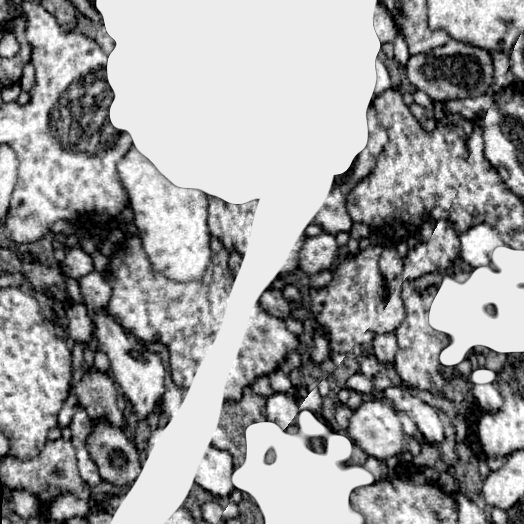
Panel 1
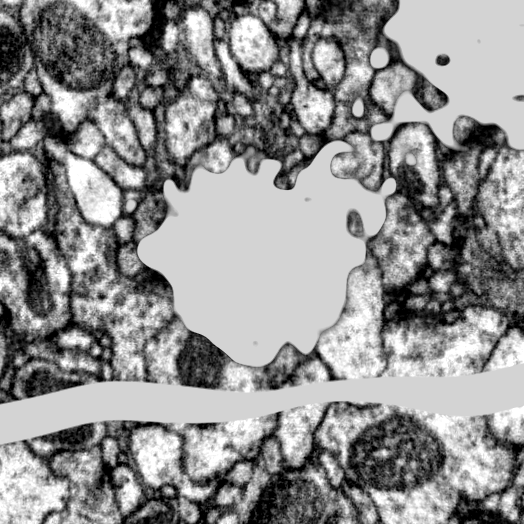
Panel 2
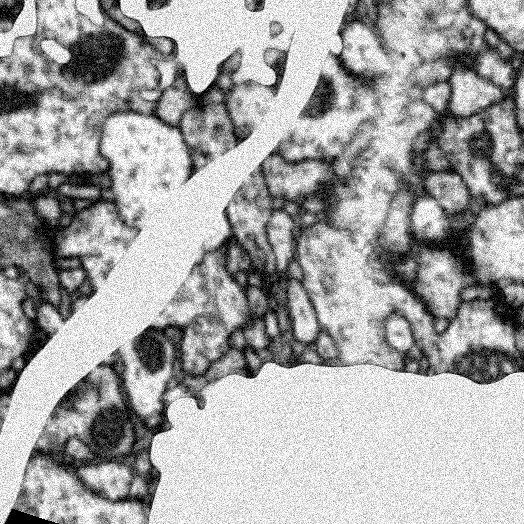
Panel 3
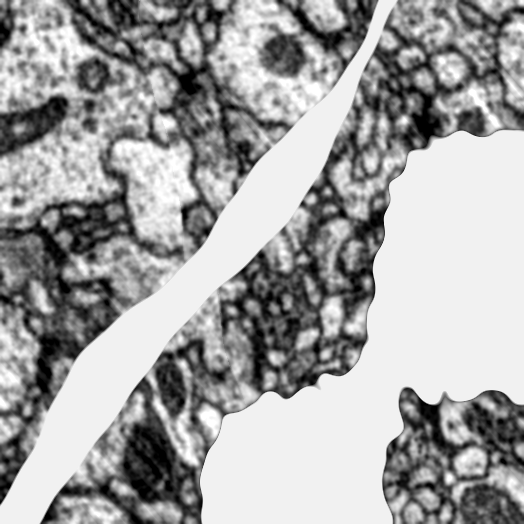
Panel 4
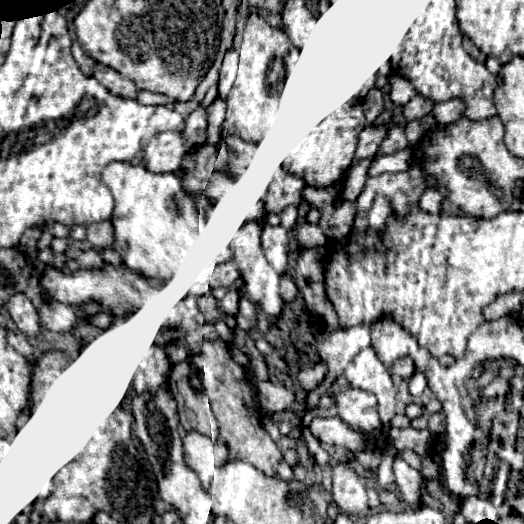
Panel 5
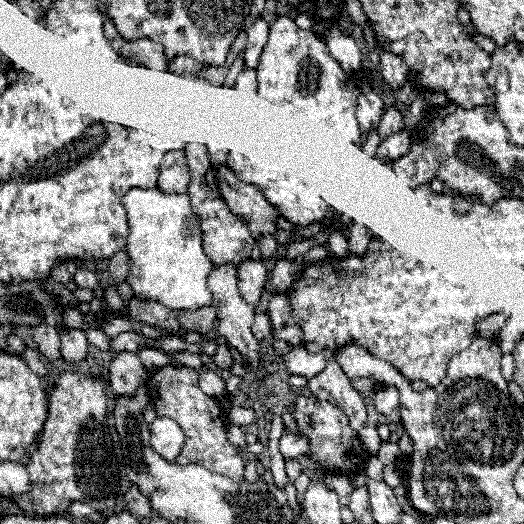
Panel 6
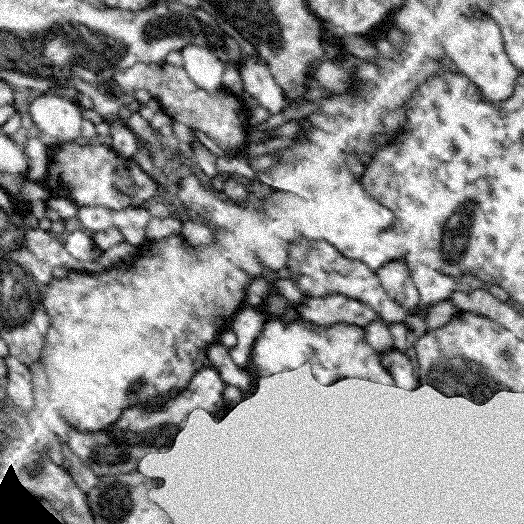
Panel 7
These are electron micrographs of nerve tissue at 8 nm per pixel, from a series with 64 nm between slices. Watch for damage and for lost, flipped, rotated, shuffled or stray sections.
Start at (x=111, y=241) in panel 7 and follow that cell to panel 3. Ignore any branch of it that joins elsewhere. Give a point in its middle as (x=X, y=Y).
(x=398, y=330)

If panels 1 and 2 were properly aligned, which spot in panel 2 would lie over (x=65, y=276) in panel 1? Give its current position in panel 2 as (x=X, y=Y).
(x=460, y=273)

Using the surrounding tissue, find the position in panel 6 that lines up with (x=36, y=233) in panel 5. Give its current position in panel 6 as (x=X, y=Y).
(x=59, y=266)

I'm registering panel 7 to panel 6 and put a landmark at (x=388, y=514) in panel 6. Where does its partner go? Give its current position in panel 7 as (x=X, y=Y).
(x=6, y=158)

